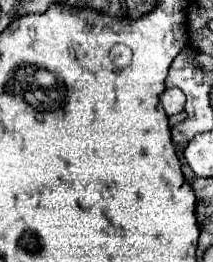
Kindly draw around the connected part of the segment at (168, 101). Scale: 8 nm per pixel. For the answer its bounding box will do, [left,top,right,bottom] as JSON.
[162,89,186,115]

